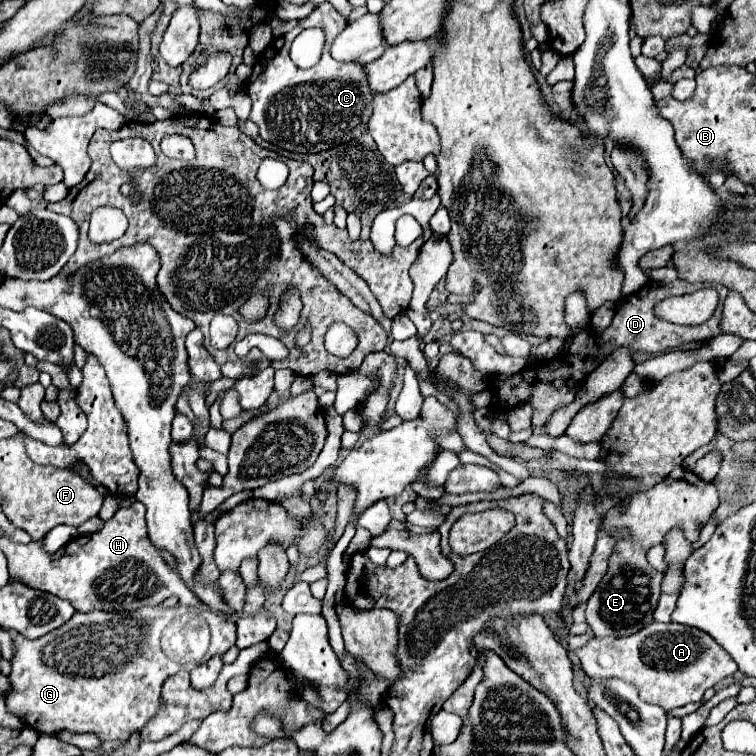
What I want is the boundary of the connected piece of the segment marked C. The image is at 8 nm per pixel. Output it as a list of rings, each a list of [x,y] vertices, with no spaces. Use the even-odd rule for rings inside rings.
[[[323,2],[307,18],[301,18],[291,32],[275,38],[265,54],[257,58],[247,82],[247,94],[253,100],[249,118],[259,126],[263,140],[289,152],[309,154],[351,142],[367,130],[367,122],[373,114],[375,92],[367,84],[365,66],[357,62],[337,62],[329,52],[335,36],[345,28],[345,24],[347,20],[333,6]],[[313,26],[325,30],[325,50],[319,64],[301,70],[291,62],[289,48],[299,32]]]

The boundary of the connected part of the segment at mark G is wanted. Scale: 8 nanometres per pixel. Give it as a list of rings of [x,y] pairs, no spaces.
[[[141,608],[133,612],[75,612],[75,616],[61,628],[29,640],[15,634],[13,638],[13,658],[11,658],[11,688],[5,696],[7,712],[23,720],[25,726],[35,728],[39,734],[59,734],[59,732],[95,732],[101,740],[121,740],[127,742],[135,730],[141,730],[149,720],[153,720],[161,710],[161,686],[163,682],[183,670],[185,666],[161,656],[161,646],[157,644],[157,622],[169,622],[177,616],[177,608]]]

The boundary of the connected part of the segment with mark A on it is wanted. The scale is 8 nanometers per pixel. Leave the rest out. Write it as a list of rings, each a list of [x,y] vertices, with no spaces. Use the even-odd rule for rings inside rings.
[[[653,622],[641,632],[621,640],[591,638],[587,646],[579,648],[575,654],[589,678],[619,678],[631,682],[639,690],[643,702],[657,704],[663,710],[701,702],[707,688],[713,688],[717,682],[737,672],[737,662],[733,662],[733,658],[707,632],[675,622]]]

